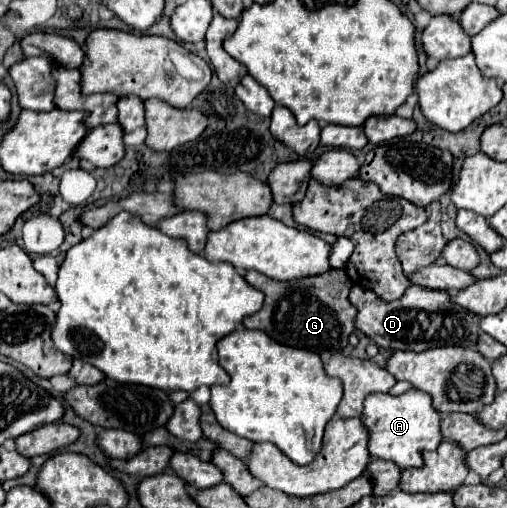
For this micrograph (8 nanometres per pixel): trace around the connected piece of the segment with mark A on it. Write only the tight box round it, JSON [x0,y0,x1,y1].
[363,390,441,470]

